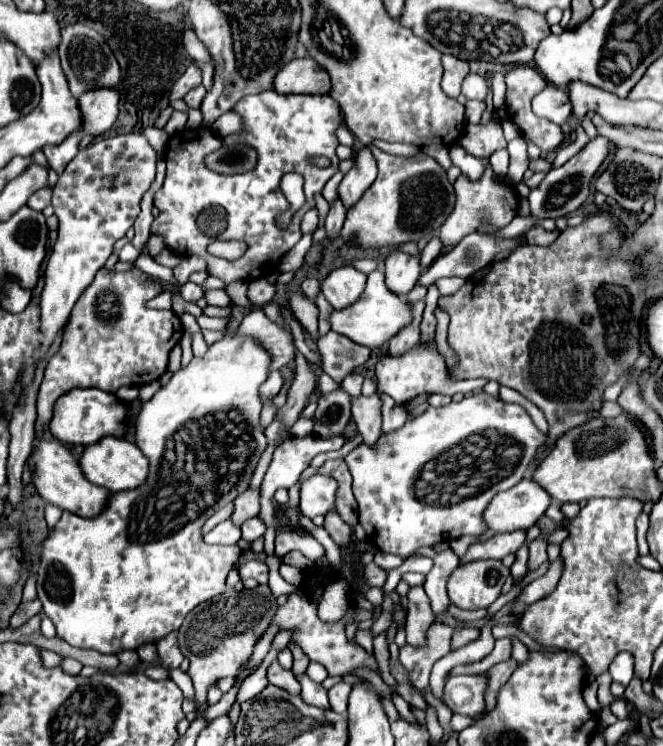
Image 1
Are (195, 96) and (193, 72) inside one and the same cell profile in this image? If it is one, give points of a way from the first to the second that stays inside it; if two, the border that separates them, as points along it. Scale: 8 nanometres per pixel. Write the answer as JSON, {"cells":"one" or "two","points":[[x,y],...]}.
{"cells":"two","points":[[182,99],[192,88],[198,87],[202,84]]}

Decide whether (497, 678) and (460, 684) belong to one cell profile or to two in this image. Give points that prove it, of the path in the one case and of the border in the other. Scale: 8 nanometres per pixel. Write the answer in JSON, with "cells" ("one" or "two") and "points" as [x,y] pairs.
{"cells":"two","points":[[486,712],[485,695],[490,681],[490,674],[488,674],[488,672]]}

